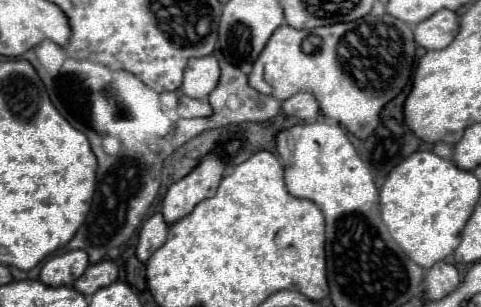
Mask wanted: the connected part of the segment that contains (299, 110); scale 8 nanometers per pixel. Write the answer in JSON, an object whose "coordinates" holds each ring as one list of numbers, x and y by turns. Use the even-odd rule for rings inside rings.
{"coordinates":[[293,94,281,102,281,108,287,116,297,116,307,122,313,122,319,116,319,104,311,94]]}

